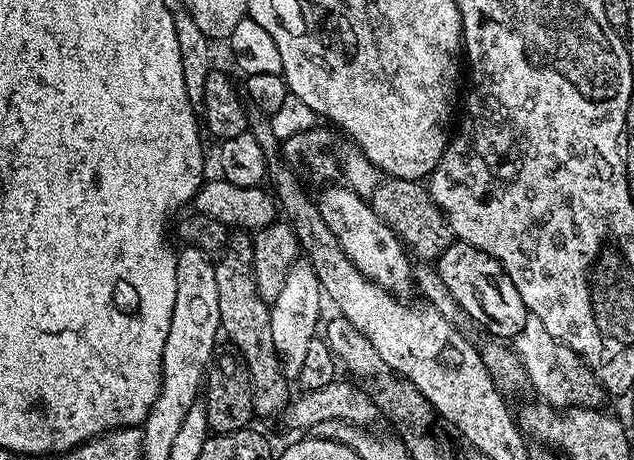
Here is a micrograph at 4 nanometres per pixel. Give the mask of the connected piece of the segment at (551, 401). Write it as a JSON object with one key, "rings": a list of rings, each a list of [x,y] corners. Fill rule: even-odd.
{"rings":[[[530,315],[526,318],[526,326],[519,337],[513,338],[513,348],[522,358],[522,366],[526,368],[526,377],[530,387],[534,387],[545,404],[564,409],[596,409],[603,403],[604,390],[596,375],[590,370],[584,358],[572,347],[558,341],[536,319]]]}

